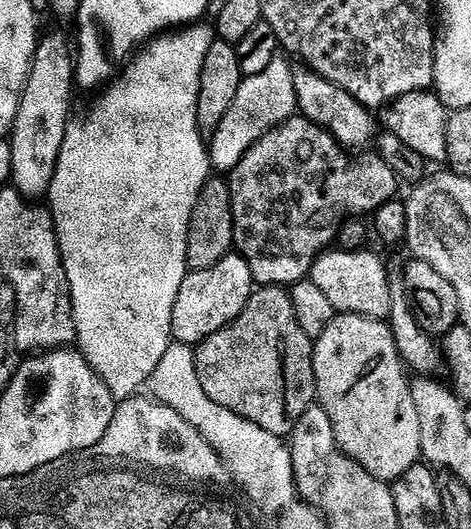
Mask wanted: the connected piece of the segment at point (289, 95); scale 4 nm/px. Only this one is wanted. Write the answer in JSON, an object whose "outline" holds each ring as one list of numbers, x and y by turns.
{"outline":[[280,55,272,59,272,63,268,63,267,69,260,71,260,75,242,78,240,91,236,91,236,99,232,99,232,107,228,107,228,115,224,115,220,127,216,127,213,137,208,141,210,163,219,174,229,174,236,163,244,159,246,152,264,135,268,135,268,131,298,113,296,86,292,84,292,65,285,59]]}

